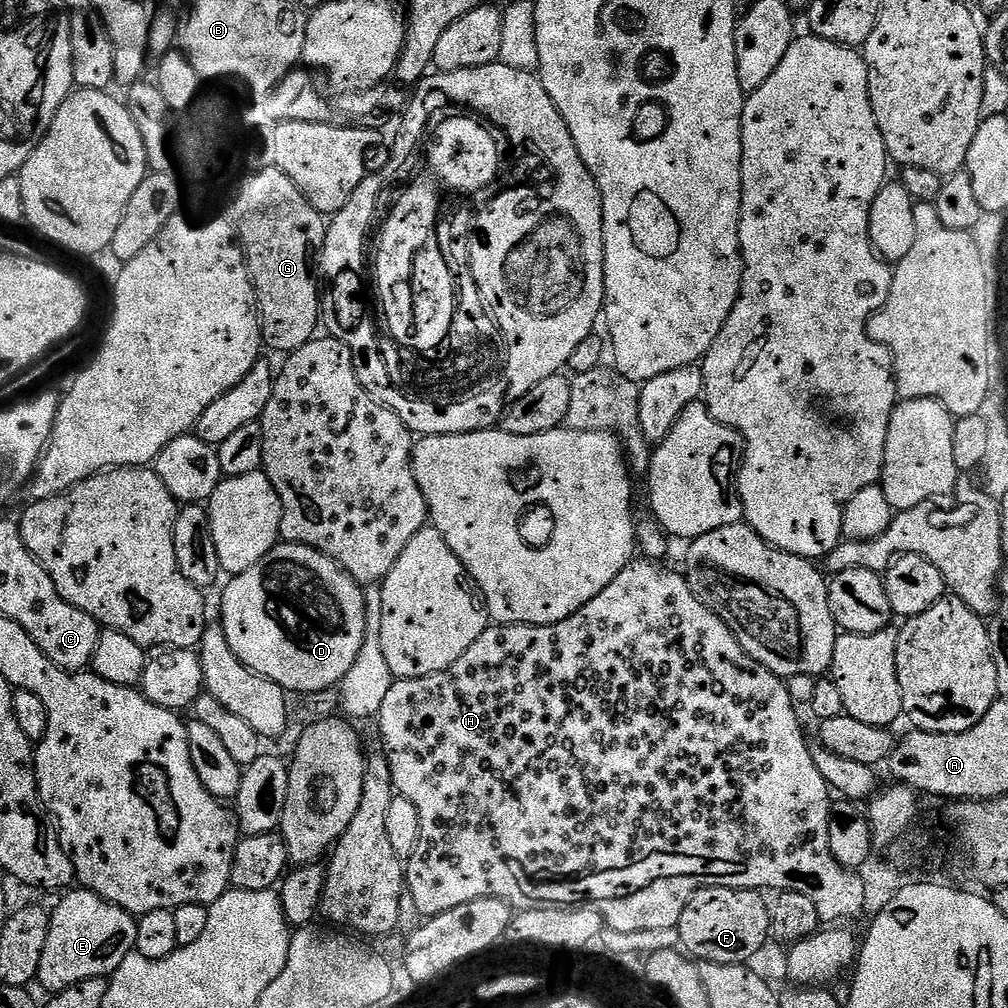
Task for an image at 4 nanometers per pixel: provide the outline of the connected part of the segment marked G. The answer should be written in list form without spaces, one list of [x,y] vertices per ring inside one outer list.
[[[278,167],[245,175],[245,180],[236,188],[228,204],[227,219],[231,220],[236,235],[248,261],[248,275],[256,291],[256,307],[260,310],[260,331],[265,349],[287,354],[306,346],[316,335],[316,324],[322,320],[322,288],[314,269],[324,245],[325,217],[320,215],[304,195],[282,174]]]

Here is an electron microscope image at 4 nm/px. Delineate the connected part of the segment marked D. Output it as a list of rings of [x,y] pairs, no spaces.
[[[280,542],[262,562],[227,582],[218,623],[224,628],[231,650],[250,671],[276,683],[288,694],[332,690],[350,674],[350,666],[354,666],[366,638],[364,588],[326,554],[305,544]]]

